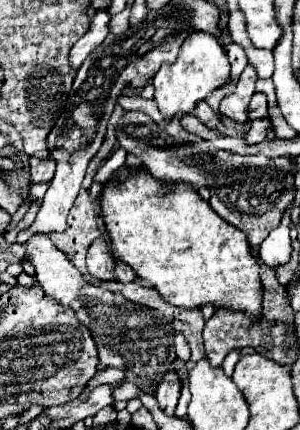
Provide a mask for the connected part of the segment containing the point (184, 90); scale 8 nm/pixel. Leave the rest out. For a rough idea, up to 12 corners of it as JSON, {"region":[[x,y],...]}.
{"region":[[212,34],[186,38],[152,78],[164,118],[188,114],[230,82]]}

